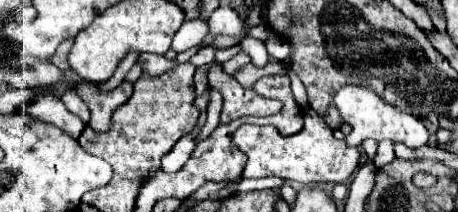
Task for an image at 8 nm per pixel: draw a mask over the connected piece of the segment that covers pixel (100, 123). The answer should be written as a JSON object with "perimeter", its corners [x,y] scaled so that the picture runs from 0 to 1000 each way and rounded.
{"perimeter":[[[172,382],[172,392],[159,401],[159,429],[168,448],[186,458],[186,495],[199,524],[194,590],[207,618],[234,618],[238,590],[242,590],[238,552],[251,524],[251,505],[273,486],[282,467],[282,448],[290,448],[290,392],[269,382],[251,420],[225,429],[225,420],[212,410],[212,392],[203,401],[203,392],[190,392],[190,382]]]}

